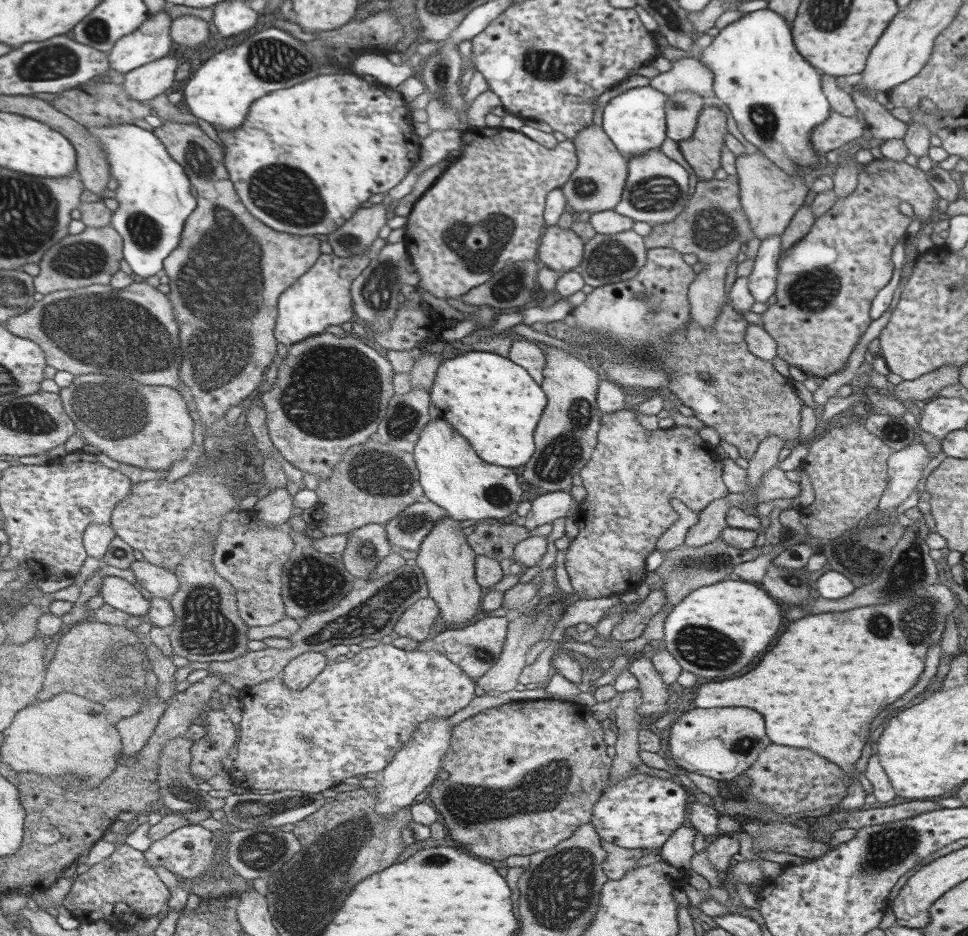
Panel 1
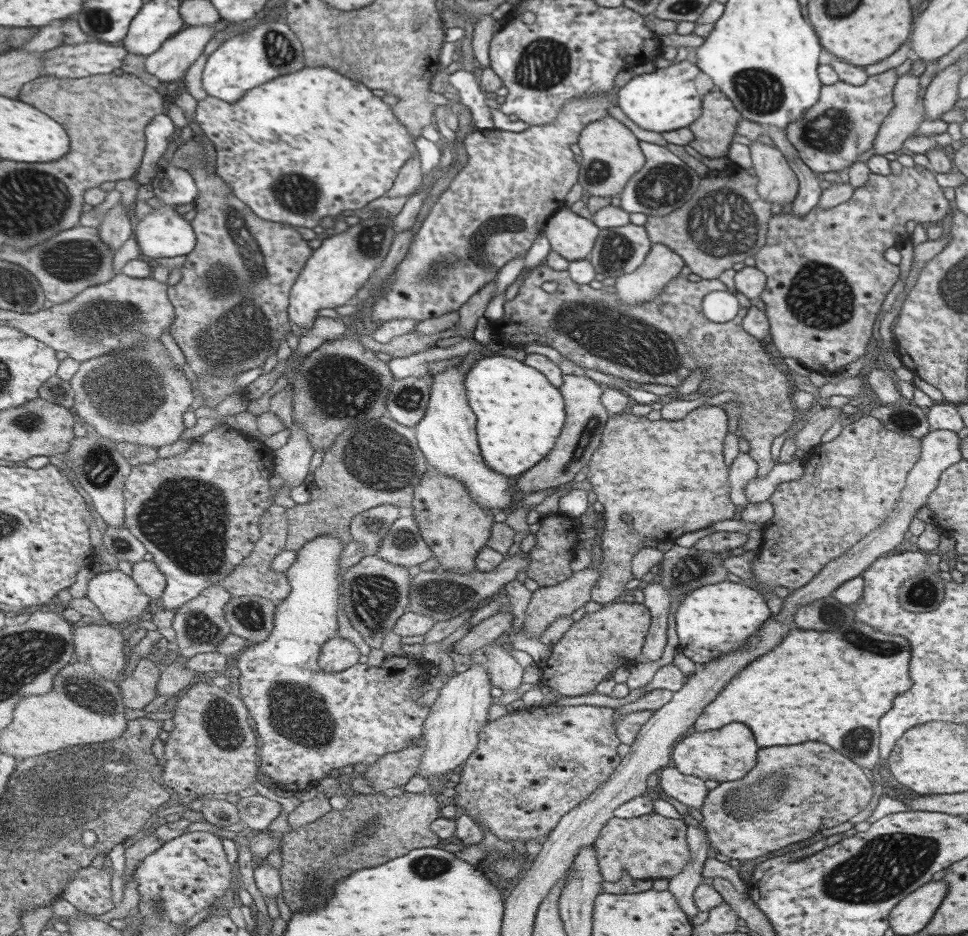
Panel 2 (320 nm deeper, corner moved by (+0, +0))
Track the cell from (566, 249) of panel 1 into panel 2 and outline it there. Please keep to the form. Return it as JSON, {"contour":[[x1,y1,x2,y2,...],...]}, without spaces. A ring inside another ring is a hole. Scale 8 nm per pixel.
{"contour":[[563,207,551,215,543,232,548,240,550,250,555,251,559,256,566,258,569,262,587,258,589,251,593,248,599,229,592,223,591,219,578,216,569,207]]}

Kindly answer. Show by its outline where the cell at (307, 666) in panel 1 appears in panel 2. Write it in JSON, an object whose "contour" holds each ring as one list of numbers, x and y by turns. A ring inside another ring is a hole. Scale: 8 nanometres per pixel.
{"contour":[[333,637,322,648,320,667,323,671,343,672,364,660,361,650,342,637]]}

